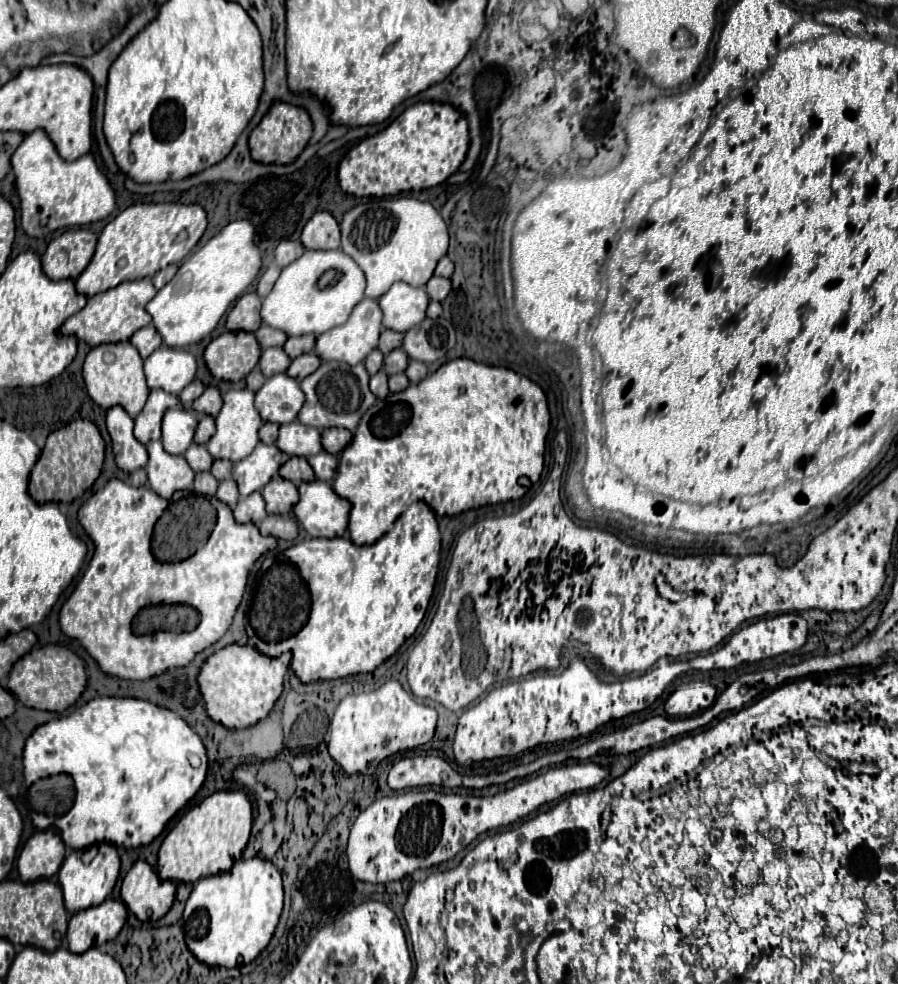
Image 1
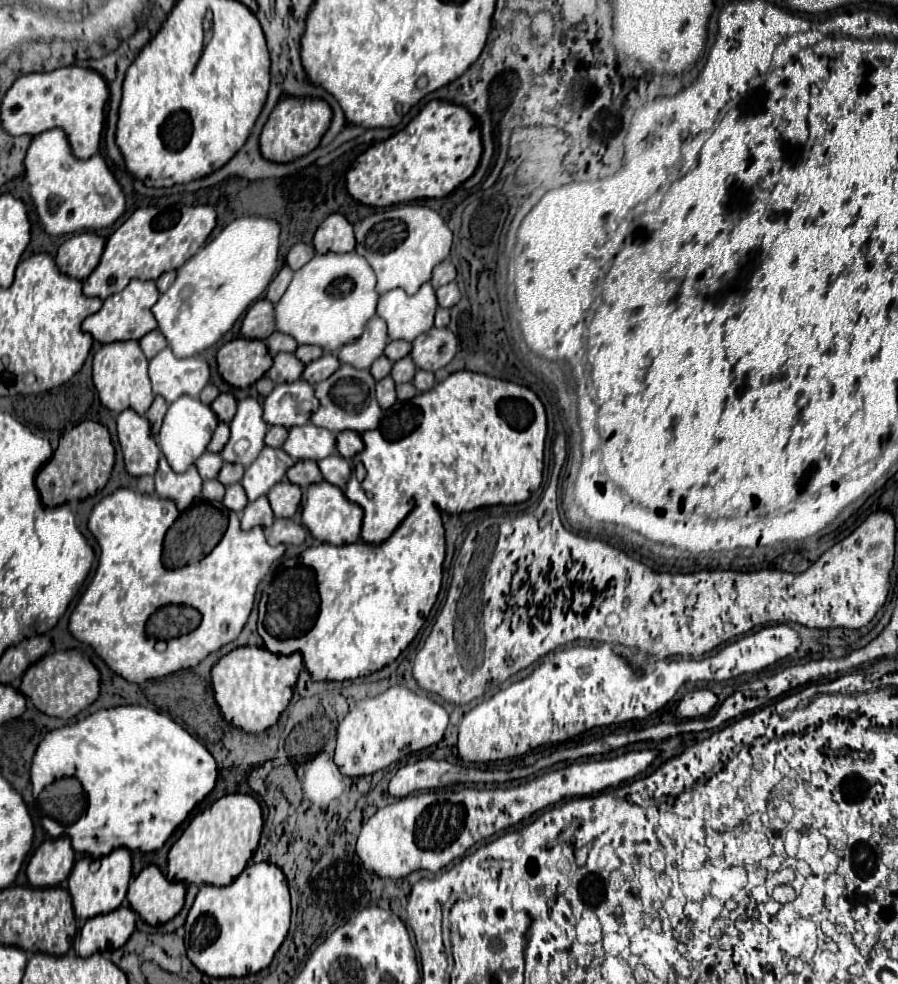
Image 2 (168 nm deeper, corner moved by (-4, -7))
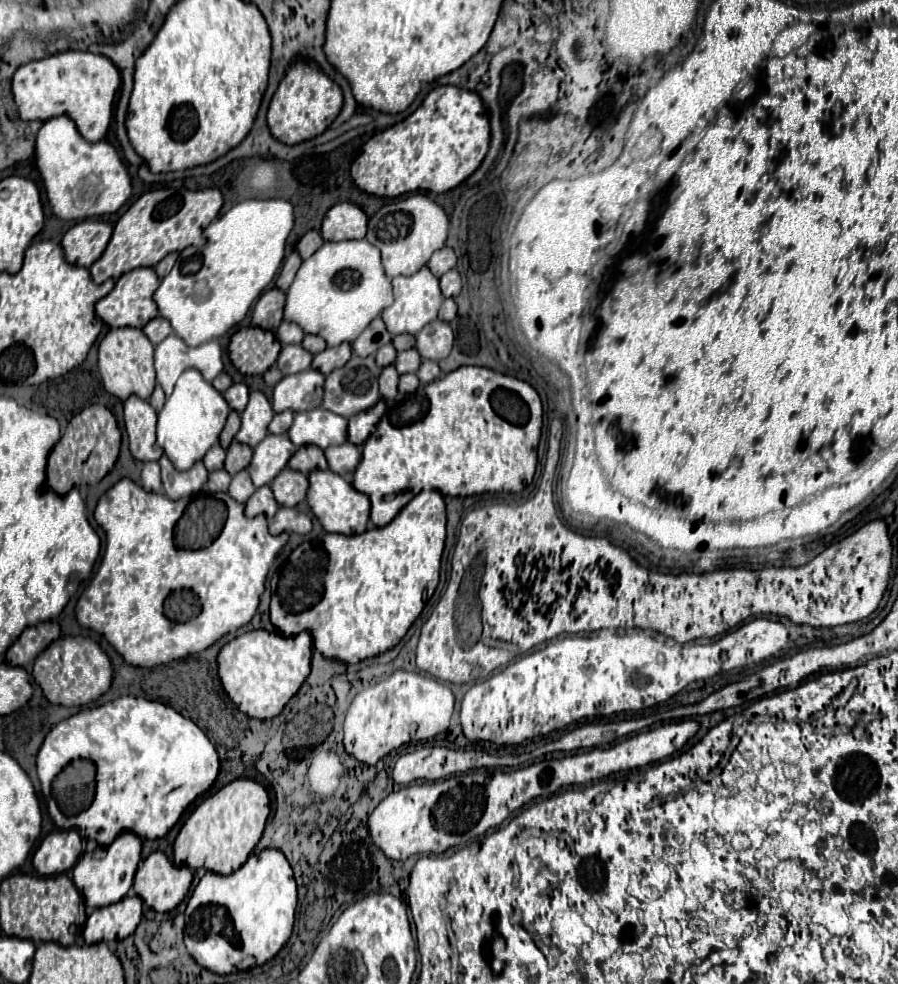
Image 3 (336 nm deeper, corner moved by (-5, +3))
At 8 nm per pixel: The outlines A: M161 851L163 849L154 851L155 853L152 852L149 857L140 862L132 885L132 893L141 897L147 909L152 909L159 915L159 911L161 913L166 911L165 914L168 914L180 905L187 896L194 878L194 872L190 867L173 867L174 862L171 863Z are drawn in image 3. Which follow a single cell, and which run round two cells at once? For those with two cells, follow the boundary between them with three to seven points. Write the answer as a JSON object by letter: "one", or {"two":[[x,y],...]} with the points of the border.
{"A":"one"}

